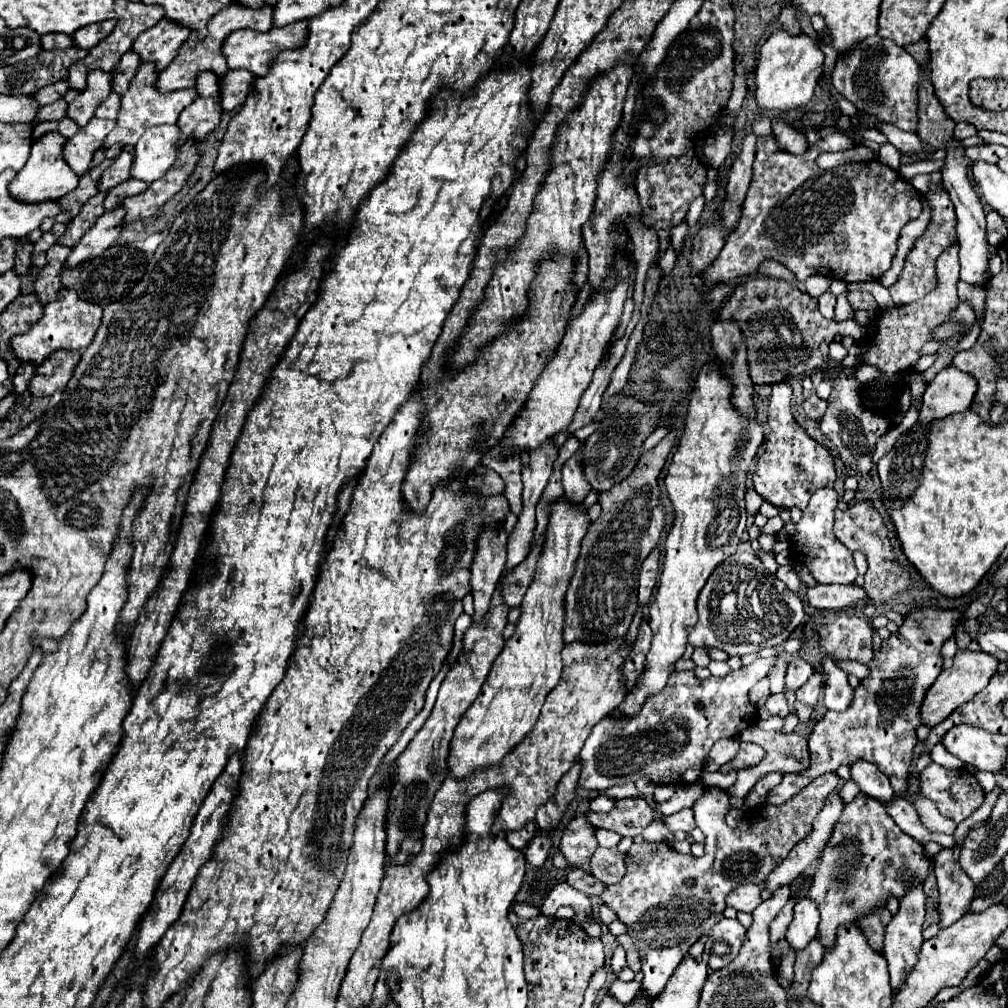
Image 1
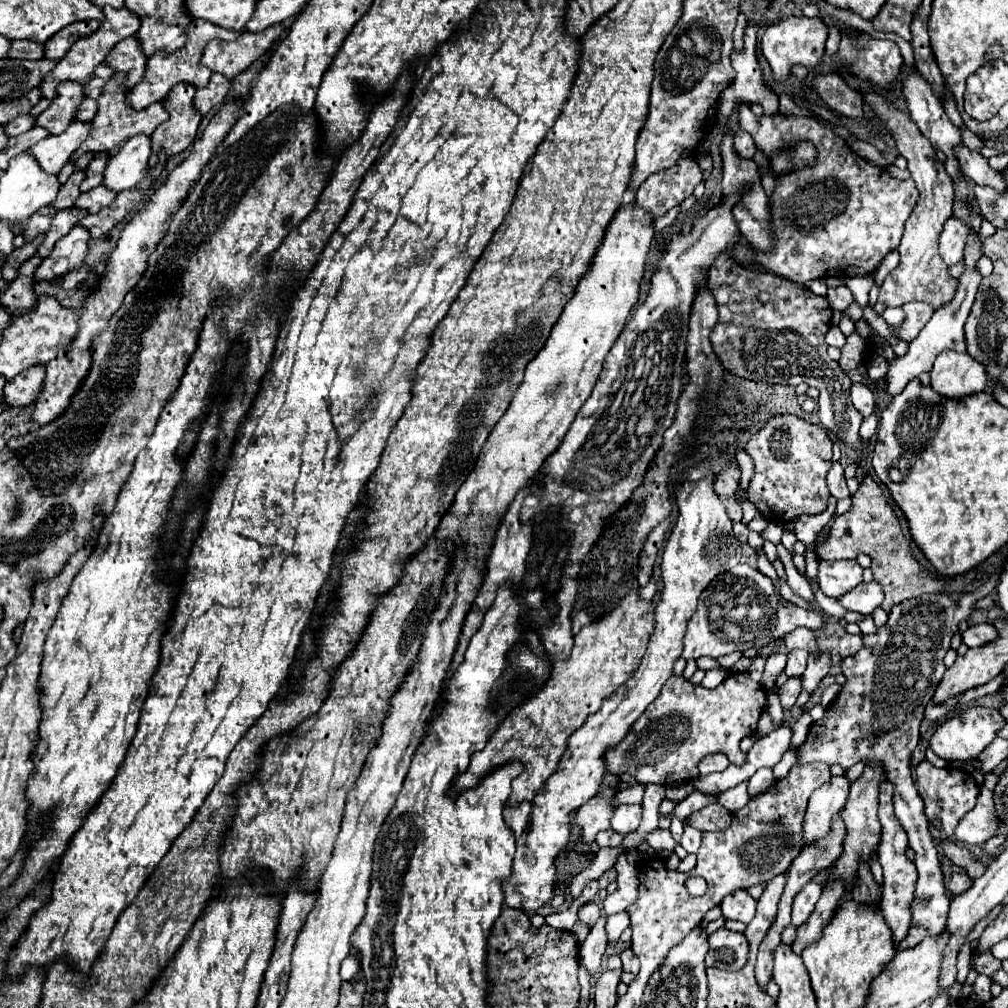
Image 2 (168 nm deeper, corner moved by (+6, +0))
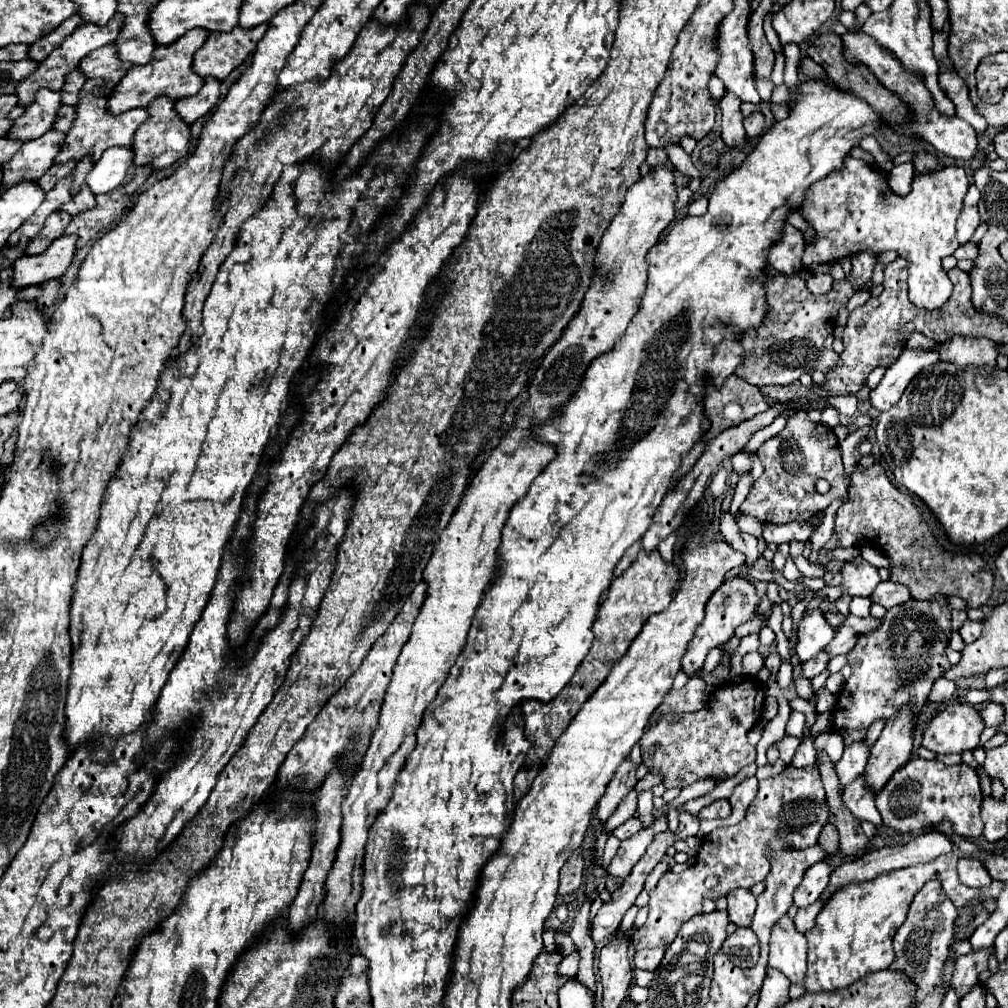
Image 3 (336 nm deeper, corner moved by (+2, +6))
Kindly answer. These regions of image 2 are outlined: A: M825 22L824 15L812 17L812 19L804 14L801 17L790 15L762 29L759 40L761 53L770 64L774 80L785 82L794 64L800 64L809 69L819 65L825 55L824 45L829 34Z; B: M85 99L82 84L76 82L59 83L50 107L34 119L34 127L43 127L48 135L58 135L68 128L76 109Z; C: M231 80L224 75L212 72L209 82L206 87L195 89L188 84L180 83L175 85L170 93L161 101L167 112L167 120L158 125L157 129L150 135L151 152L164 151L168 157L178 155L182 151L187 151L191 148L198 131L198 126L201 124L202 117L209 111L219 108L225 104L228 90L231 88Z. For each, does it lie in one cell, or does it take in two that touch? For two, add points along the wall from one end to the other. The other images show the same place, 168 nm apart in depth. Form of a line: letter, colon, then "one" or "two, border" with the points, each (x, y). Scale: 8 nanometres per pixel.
A: one
B: one
C: two, border (196, 90), (193, 95), (192, 106), (202, 116)

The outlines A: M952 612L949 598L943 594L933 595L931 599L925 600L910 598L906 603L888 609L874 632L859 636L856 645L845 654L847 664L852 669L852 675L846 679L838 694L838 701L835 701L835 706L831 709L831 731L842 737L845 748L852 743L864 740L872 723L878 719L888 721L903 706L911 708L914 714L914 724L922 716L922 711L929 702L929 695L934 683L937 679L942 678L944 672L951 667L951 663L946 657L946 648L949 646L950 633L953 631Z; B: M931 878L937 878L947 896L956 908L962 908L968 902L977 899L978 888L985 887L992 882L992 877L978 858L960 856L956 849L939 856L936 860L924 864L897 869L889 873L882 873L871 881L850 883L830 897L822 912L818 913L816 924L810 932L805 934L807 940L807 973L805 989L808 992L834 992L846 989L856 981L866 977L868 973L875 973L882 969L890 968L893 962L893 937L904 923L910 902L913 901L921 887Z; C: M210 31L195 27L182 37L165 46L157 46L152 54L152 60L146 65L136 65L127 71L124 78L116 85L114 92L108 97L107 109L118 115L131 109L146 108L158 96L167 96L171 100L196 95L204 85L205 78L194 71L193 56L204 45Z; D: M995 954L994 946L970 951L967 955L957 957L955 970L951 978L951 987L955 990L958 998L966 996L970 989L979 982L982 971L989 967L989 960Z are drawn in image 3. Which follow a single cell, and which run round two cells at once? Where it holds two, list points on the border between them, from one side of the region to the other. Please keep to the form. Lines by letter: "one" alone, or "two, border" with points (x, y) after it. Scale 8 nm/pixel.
A: one
B: two, border (960, 856), (956, 863), (958, 879), (966, 886), (977, 888)
C: one
D: one

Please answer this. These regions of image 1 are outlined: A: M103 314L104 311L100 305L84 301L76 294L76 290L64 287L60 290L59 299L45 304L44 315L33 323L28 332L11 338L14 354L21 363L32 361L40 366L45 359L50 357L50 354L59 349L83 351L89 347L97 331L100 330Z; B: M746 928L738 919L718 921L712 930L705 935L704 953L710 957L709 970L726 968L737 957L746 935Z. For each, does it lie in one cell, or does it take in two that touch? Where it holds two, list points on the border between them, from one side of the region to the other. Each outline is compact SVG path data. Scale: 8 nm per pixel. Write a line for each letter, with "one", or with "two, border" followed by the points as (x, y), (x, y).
A: one
B: one

